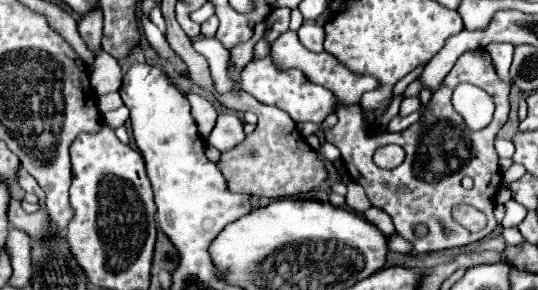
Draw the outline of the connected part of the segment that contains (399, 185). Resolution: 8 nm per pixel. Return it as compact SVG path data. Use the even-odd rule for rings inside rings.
M476 49L476 51L466 51L458 57L456 65L448 73L444 85L440 87L440 93L432 95L420 121L410 125L406 131L400 131L400 133L384 131L384 133L372 137L370 129L366 129L362 125L360 105L348 105L348 107L344 105L336 111L338 123L326 131L326 141L334 143L340 149L346 171L350 173L350 177L354 181L358 181L364 187L372 205L386 211L394 221L396 233L412 243L410 255L424 255L424 253L433 251L452 249L452 247L464 247L464 245L484 239L486 235L490 235L494 231L494 227L496 227L496 219L492 213L494 195L500 189L500 179L502 179L498 155L494 151L494 137L508 119L508 111L510 111L508 93L510 93L510 87L504 85L496 77L496 71L492 69L492 59L488 52L485 49ZM458 83L472 83L472 85L484 89L486 93L490 93L490 97L496 105L496 113L494 113L494 119L490 121L490 125L484 127L482 131L472 133L466 127L462 131L444 129L444 121L462 121L462 117L454 111L454 107L450 103L452 91L456 89ZM392 143L400 145L406 151L406 159L400 167L384 171L374 165L372 155L378 147L392 145ZM464 175L470 175L474 181L480 181L486 175L486 183L474 183L472 189L464 189L460 185ZM458 203L468 203L468 205L476 207L478 211L482 211L488 217L488 225L478 233L470 233L468 229L458 225L450 213L452 207ZM416 223L428 225L428 234L425 237L417 238L414 235L413 227ZM442 227L452 229L452 233L442 235Z

